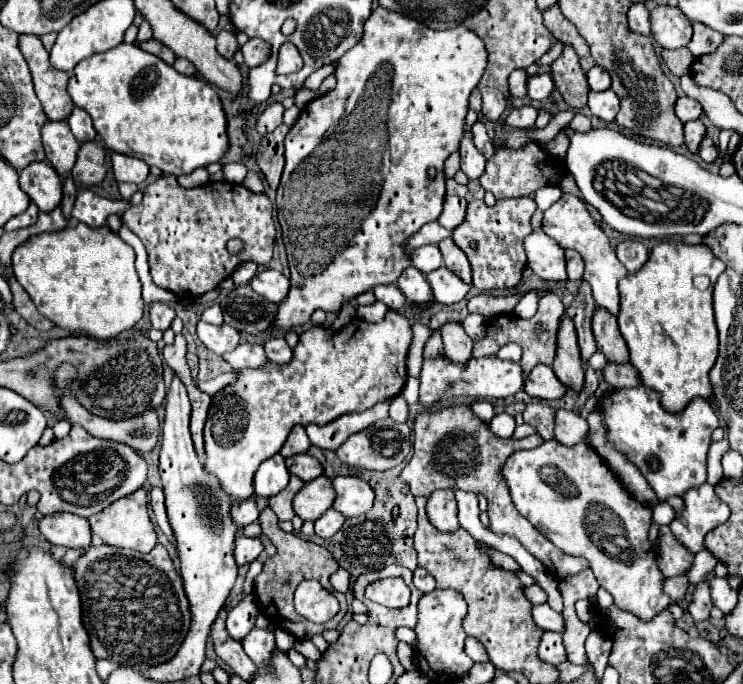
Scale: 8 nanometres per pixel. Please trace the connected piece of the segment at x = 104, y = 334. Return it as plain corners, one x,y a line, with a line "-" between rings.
67,225
57,233
31,237
13,251
13,273
29,293
37,311
61,329
95,339
113,339
143,317
141,281
135,271
135,251
111,229

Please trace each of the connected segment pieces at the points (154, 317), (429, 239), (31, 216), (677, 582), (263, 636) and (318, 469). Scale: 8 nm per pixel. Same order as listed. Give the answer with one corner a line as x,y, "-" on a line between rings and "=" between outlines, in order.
153,301
153,303
149,303
149,317
151,317
151,325
155,329
165,331
171,325
171,321
173,321
175,311
169,305
165,305
165,303
=
433,221
433,223
425,223
411,239
409,239
409,249
413,251
413,249
417,249
417,247
421,247
421,245
429,245
429,243
439,243
441,239
445,239
445,237
449,237
451,233
447,231
447,229
443,229
437,221
=
31,203
29,209
27,209
25,213
13,217
11,221
7,221
7,225
5,225
3,229
5,229
5,233
9,233
9,231
17,231
17,229
25,229
25,227
29,227
29,225
33,225
33,223
37,221
37,215
39,215
39,209
37,209
35,203
=
677,575
677,577
665,577
663,579
663,591
671,597
673,603
679,603
679,601
685,599
687,585
689,585
687,575
=
272,624
268,628
260,629
253,627
245,637
243,637
243,649
245,653
257,663
257,665
267,665
271,659
271,651
275,647
274,631
=
293,455
293,457
287,457
285,463
287,463
289,473
299,477
303,483
309,483
323,473
323,467
311,455

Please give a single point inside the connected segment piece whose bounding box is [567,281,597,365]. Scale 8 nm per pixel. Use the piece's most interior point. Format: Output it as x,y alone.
581,310

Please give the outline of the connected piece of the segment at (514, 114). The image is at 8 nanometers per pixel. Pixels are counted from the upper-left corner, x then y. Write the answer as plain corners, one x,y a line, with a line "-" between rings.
527,105
527,107
521,107
521,109
513,109
505,123
507,123
507,125
513,125
513,127
519,127
519,129
533,127
535,115
537,115
537,111
531,109
531,105

